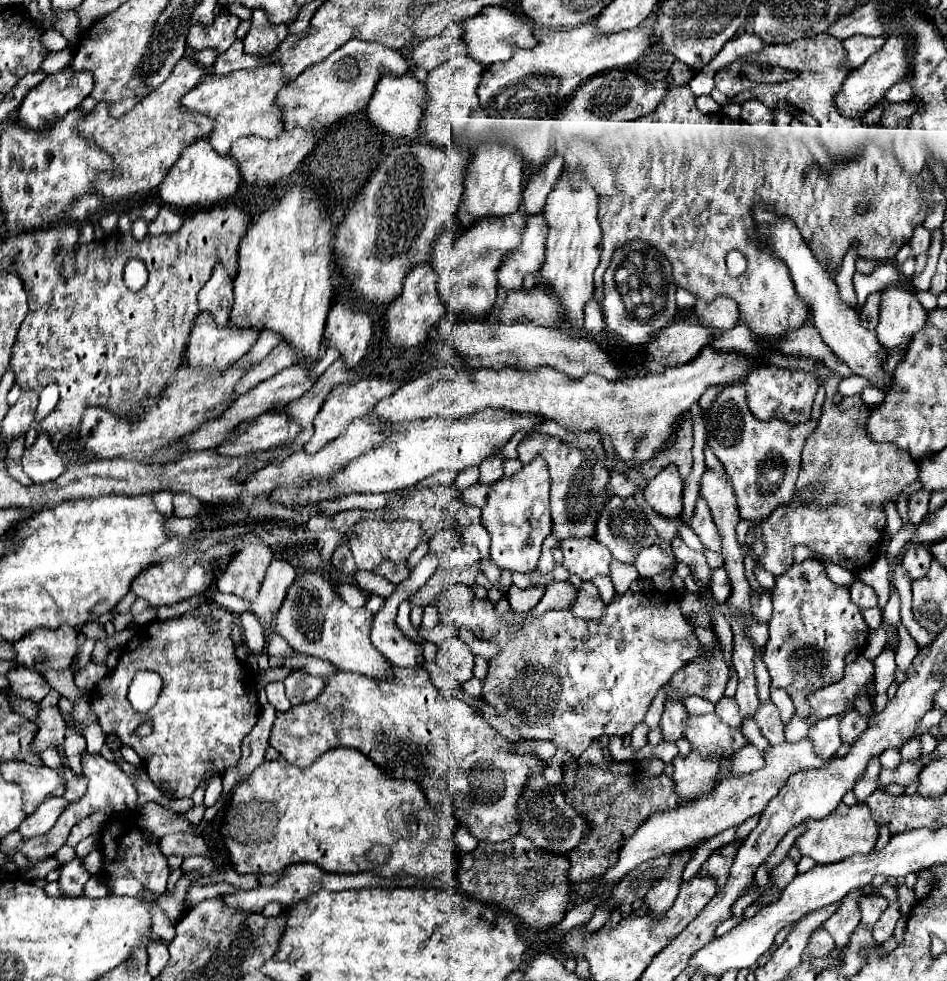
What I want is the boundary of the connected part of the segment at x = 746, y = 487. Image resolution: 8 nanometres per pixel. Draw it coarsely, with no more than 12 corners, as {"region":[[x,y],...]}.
{"region":[[741,382],[705,410],[741,518],[791,500],[817,428],[749,412]]}

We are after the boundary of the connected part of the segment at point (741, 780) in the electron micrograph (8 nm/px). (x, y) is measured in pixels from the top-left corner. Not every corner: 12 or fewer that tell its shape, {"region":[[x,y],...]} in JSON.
{"region":[[809,740],[765,752],[767,766],[727,776],[687,806],[655,812],[599,882],[695,846],[761,814],[799,770],[827,760]]}

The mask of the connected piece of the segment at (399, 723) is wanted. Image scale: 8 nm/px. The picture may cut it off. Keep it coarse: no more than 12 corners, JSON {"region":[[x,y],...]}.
{"region":[[423,666],[337,670],[279,712],[271,746],[307,768],[355,748],[451,804],[477,840],[519,834],[545,770]]}

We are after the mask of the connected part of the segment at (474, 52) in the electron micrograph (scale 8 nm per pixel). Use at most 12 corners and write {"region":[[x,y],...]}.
{"region":[[501,6],[463,20],[469,56],[483,66],[537,46],[529,20]]}

